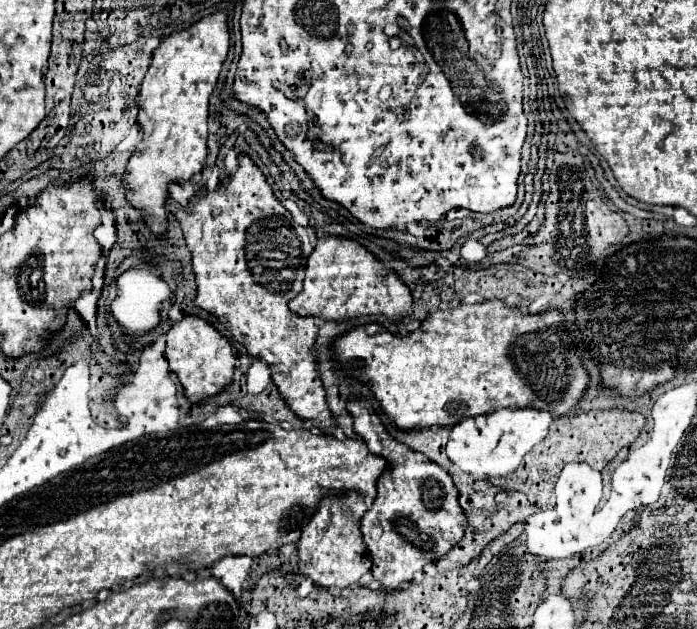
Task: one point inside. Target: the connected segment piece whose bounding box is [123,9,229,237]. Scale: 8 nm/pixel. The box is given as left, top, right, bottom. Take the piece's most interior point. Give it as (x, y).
(173, 103)

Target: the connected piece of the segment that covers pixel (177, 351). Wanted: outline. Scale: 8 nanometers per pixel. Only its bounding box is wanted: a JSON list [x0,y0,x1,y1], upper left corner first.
[165,315,235,403]

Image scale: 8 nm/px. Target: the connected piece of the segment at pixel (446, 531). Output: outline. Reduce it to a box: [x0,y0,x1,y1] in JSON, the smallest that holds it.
[347,399,467,591]

